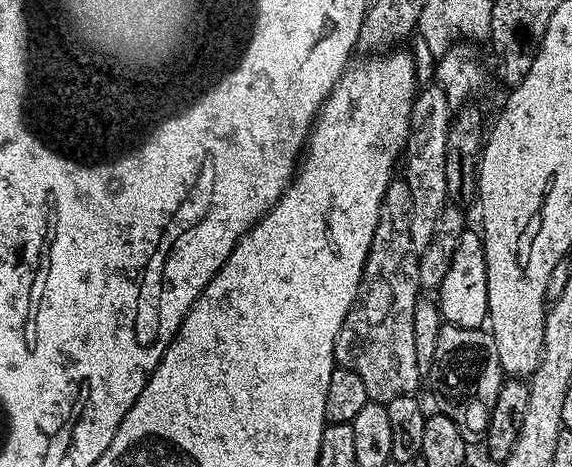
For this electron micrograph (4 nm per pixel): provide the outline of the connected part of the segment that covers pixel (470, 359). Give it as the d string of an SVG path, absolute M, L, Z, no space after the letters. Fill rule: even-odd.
M442 325L427 382L433 385L436 413L447 416L467 444L480 443L488 432L488 422L503 383L501 357L492 333L485 328L472 330Z

